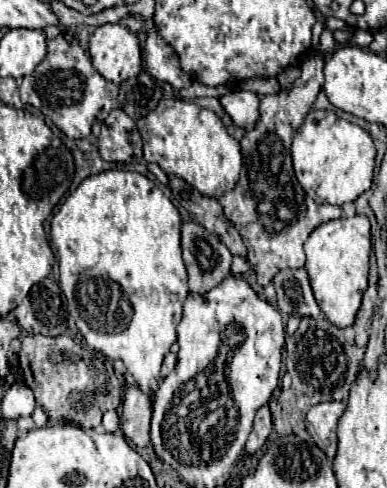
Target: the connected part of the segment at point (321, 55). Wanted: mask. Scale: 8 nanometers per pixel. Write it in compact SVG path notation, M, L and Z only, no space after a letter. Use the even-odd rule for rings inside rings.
M323 29L319 43L309 51L301 65L301 77L291 85L291 89L283 89L277 95L261 97L259 125L253 131L247 131L239 141L243 155L239 181L231 191L219 197L227 219L235 225L247 247L247 259L257 275L259 287L269 285L271 277L281 269L303 267L303 243L307 241L311 231L321 223L339 219L343 215L339 205L317 205L311 197L307 197L305 205L305 191L295 179L291 165L293 135L303 125L303 119L307 117L317 93L321 91L325 55L333 53L333 49L333 31Z

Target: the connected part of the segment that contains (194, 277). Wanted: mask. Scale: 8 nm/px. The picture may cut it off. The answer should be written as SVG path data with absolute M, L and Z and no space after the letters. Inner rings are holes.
M185 221L181 225L181 247L191 293L207 293L231 273L233 255L221 239L203 225Z

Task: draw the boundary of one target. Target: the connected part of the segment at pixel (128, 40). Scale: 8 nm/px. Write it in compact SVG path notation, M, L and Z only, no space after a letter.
M119 23L97 27L89 41L89 53L93 67L115 85L139 75L143 67L137 35Z

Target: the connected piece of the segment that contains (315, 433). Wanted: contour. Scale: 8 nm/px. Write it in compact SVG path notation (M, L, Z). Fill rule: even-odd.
M327 401L309 409L305 425L313 443L333 459L337 453L337 421L345 411L345 403Z

